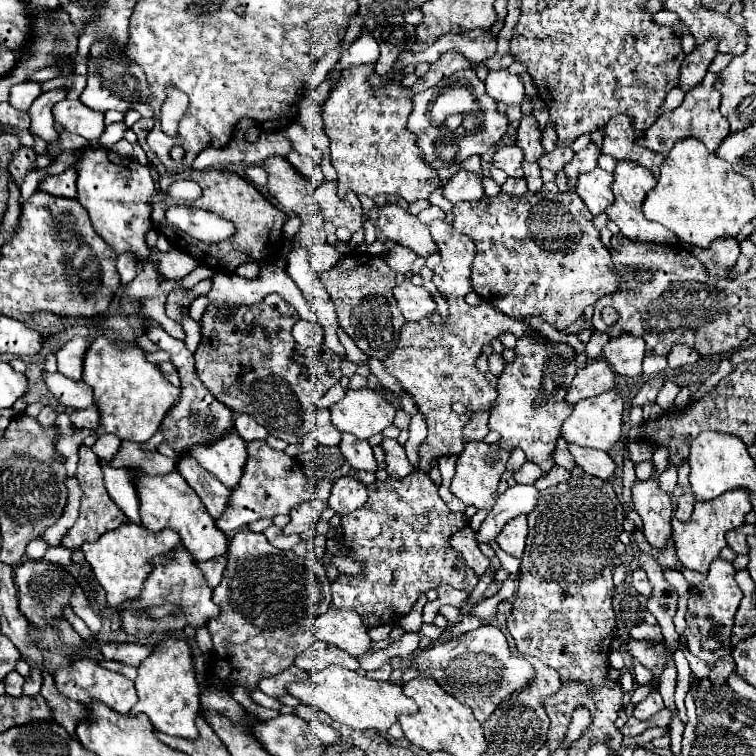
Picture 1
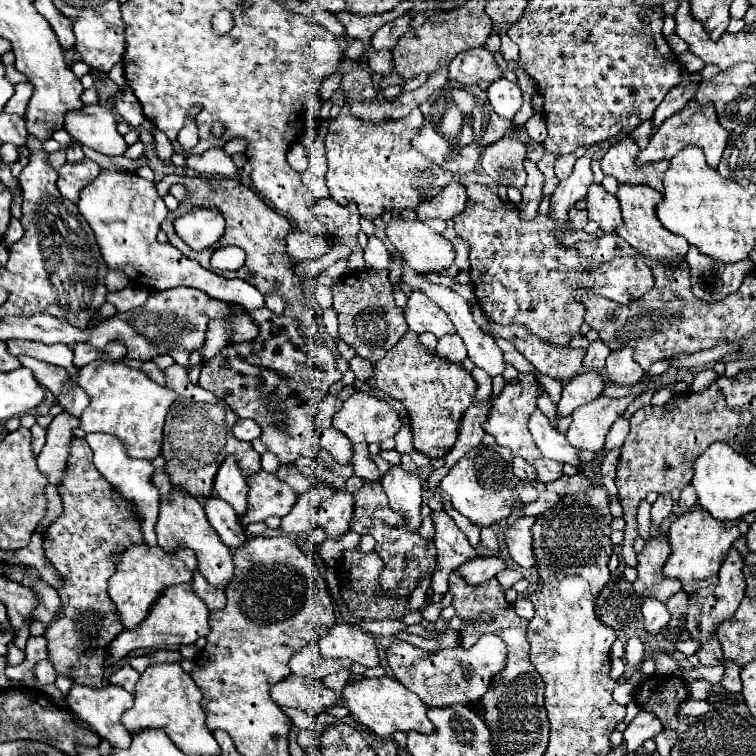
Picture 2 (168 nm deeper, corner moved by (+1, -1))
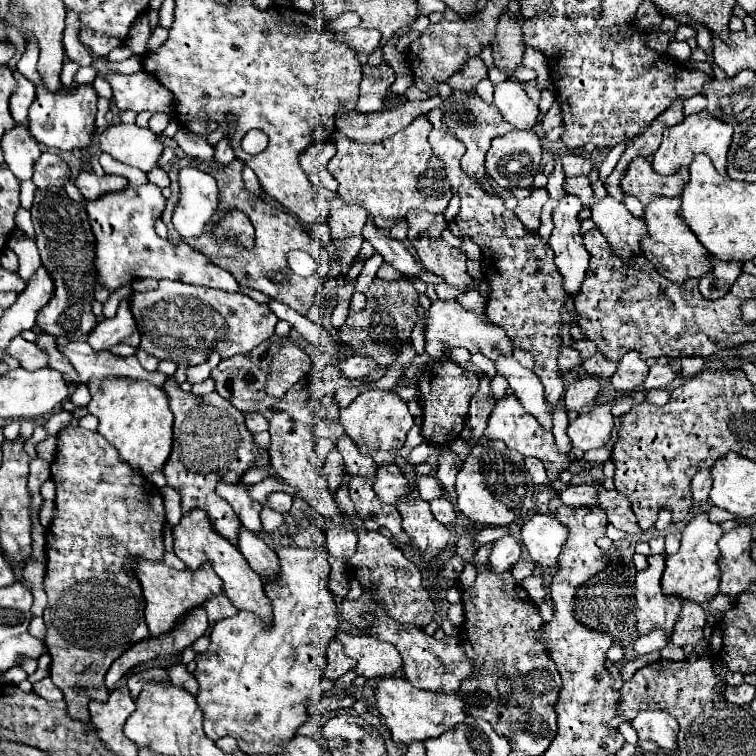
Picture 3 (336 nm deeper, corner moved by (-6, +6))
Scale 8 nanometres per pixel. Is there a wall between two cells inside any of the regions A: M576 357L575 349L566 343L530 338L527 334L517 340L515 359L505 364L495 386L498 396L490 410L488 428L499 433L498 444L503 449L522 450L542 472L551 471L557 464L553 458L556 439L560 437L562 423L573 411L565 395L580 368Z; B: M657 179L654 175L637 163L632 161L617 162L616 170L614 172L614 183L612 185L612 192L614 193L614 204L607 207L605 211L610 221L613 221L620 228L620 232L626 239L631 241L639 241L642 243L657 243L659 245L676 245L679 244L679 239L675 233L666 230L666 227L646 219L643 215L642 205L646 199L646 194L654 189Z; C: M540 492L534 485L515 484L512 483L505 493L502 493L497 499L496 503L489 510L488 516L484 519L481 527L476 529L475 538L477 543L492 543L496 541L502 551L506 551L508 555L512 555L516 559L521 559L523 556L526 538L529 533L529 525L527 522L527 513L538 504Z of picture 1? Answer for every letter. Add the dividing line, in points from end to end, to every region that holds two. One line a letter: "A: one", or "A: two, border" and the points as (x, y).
A: one
B: one
C: two, border (526, 514), (520, 513), (510, 518), (503, 525), (495, 540)

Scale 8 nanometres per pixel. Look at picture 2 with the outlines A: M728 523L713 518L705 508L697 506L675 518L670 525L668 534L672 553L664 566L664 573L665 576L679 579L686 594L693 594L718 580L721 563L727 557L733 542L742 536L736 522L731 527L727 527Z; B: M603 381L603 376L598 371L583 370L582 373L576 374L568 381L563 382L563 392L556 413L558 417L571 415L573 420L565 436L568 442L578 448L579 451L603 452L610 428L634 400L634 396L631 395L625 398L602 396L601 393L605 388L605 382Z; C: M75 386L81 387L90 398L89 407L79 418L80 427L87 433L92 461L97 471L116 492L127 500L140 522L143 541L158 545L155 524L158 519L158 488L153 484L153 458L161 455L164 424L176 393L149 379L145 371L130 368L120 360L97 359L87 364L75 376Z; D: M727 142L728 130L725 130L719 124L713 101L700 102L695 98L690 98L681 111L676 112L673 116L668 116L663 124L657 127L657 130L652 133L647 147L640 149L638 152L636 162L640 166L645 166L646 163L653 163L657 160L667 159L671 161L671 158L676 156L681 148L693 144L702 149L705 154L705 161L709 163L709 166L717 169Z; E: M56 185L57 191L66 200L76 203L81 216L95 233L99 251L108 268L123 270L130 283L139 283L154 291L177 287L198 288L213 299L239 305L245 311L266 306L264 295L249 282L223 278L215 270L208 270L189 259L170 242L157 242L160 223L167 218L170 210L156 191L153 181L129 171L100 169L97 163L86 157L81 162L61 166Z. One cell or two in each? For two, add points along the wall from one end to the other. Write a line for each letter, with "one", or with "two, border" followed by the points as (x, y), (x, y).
A: one
B: two, border (600, 395), (577, 407), (570, 414)
C: two, border (87, 433), (111, 433), (122, 442), (130, 455), (150, 460)
D: one
E: two, border (100, 169), (92, 180), (80, 190), (76, 202)

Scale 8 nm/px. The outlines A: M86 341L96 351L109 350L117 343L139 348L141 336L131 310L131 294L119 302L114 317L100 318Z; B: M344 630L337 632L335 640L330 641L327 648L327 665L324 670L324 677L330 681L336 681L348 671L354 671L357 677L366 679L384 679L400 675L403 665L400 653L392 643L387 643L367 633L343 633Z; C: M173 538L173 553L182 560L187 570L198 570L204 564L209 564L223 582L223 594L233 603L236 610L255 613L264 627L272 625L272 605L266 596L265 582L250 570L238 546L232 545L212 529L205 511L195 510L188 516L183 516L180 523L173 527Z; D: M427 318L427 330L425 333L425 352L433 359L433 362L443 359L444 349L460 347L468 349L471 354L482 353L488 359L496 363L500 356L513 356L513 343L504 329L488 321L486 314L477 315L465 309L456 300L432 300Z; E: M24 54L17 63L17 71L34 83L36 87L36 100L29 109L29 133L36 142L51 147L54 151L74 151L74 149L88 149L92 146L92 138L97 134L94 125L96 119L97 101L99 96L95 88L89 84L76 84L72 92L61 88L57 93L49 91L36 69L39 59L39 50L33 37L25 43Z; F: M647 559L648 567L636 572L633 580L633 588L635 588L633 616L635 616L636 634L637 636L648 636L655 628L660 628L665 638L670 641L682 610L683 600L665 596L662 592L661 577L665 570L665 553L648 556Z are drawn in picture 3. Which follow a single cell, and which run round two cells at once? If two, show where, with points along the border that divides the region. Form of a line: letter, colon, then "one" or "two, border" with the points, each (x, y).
A: one
B: two, border (335, 640), (343, 646), (343, 651), (355, 661), (356, 664), (353, 670)
C: one
D: one
E: one
F: one

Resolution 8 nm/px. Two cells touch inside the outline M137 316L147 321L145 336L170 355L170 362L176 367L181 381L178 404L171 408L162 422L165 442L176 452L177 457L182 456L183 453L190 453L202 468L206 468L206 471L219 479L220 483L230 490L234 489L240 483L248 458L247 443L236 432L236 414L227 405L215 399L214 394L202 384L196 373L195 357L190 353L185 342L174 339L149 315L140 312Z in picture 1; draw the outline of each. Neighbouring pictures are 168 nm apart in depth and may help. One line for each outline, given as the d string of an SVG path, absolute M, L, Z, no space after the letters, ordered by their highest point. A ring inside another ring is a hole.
M137 313L137 316L147 321L147 332L145 336L151 339L158 348L166 351L170 355L170 362L176 367L177 375L180 378L181 394L179 395L178 404L166 416L162 422L163 434L165 442L170 445L177 457L183 453L193 452L193 447L199 444L209 444L223 439L230 432L235 432L235 416L236 414L230 410L227 405L215 399L214 394L202 384L198 378L195 367L195 357L185 345L185 342L174 339L163 327L160 327L155 319L152 319L145 313Z
M236 431L206 446L199 444L190 454L230 490L240 483L248 458L247 443Z

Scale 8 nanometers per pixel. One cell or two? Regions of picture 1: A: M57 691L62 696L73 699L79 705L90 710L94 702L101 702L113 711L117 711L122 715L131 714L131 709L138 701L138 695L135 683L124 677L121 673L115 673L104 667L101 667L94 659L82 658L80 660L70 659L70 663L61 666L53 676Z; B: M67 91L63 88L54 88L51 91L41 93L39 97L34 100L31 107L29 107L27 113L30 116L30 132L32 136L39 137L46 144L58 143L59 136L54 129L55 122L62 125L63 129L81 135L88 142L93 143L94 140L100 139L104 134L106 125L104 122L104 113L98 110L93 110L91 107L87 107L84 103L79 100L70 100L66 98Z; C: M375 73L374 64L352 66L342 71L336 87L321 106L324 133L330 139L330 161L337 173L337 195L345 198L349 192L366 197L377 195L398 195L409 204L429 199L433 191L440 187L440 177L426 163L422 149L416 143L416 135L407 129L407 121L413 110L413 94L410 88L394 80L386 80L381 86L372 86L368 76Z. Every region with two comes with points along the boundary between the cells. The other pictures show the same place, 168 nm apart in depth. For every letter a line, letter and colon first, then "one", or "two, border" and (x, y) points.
A: one
B: two, border (65, 98), (59, 100), (51, 108), (55, 121)
C: one

